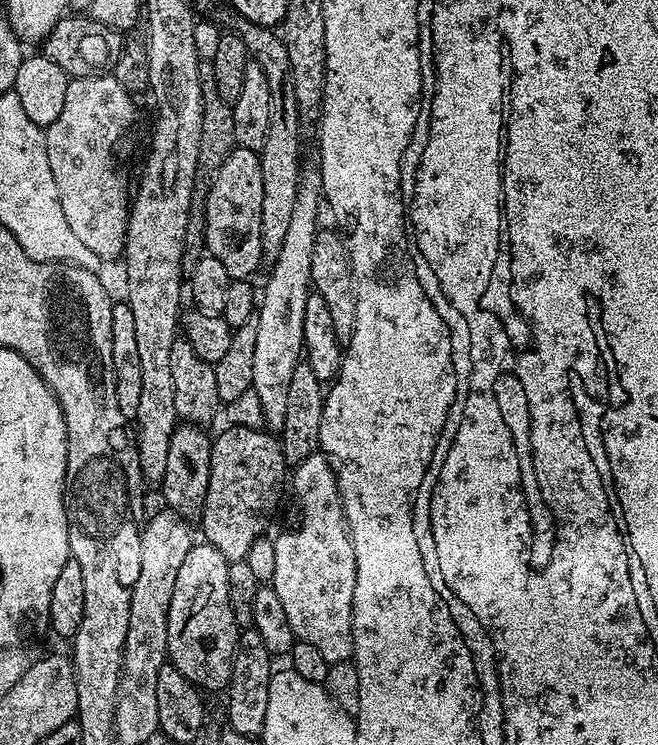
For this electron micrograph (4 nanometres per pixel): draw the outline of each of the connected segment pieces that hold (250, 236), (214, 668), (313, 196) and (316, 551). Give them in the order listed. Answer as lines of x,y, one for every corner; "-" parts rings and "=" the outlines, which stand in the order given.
235,147
212,177
208,195
204,197
204,247
207,255
218,258
229,280
255,277
256,267
262,264
262,166
257,153
=
207,542
193,543
178,569
168,611
168,660
197,689
227,689
238,625
230,610
229,560
=
305,167
300,178
300,193
290,214
290,226
282,238
282,250
278,250
278,258
271,261
269,268
272,269
268,272
264,292
262,288
259,293
258,307
254,313
254,319
258,322
258,342
254,342
252,389
262,404
265,425
272,430
283,428
286,422
290,378
294,374
294,366
301,363
304,351
302,318
306,298
312,288
310,254
314,250
314,238
318,231
316,219
320,216
320,204
322,208
319,167
=
317,454
295,465
290,472
290,492
296,495
300,507
300,525
284,532
274,540
274,578
270,587
278,594
290,618
292,633
297,640
310,642
326,658
329,666
336,666
343,660
352,660
352,611
354,610
354,586
356,567
354,566
354,546
348,533
348,523
342,510
342,498
338,482
328,457

